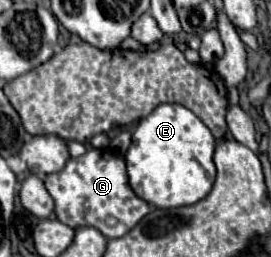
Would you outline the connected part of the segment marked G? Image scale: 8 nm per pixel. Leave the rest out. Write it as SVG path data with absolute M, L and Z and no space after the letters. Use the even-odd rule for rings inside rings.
M87 146L83 156L69 160L61 172L47 174L43 184L55 202L55 214L59 222L71 228L97 228L107 240L125 236L139 224L143 216L149 214L149 204L131 190L127 178L127 162L115 148ZM109 218L115 218L113 226L109 226Z

